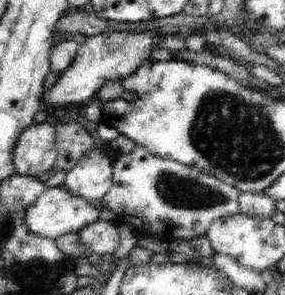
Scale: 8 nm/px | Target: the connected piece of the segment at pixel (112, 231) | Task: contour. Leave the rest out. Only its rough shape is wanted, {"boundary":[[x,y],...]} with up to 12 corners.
{"boundary":[[101,219],[83,228],[83,249],[113,255],[121,238],[117,222]]}

